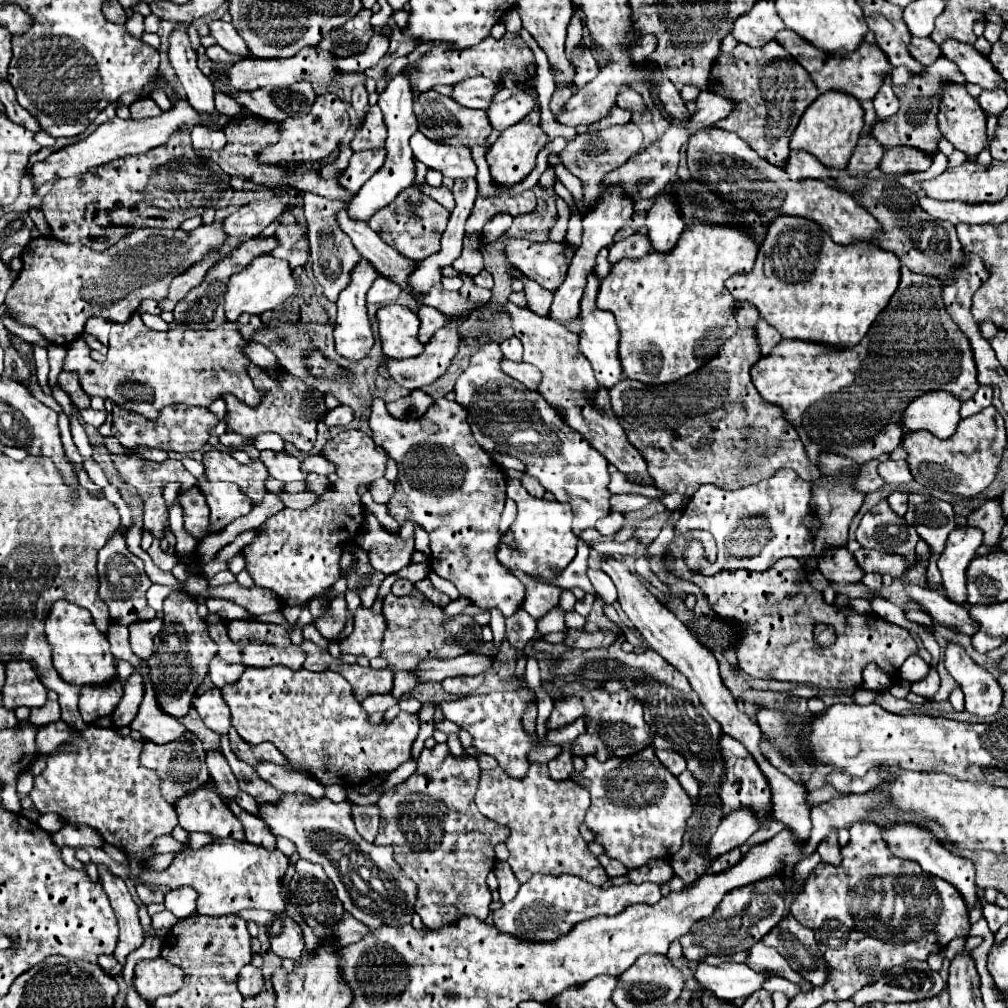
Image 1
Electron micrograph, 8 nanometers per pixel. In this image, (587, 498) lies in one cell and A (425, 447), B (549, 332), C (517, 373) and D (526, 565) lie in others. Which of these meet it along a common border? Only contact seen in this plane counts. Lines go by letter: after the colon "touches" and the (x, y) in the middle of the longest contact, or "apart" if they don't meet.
A: touches (469, 426)
B: touches (571, 427)
C: touches (514, 378)
D: touches (572, 515)

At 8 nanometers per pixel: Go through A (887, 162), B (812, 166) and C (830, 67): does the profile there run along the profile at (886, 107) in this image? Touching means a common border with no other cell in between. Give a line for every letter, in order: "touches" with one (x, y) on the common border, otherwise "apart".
A: apart
B: apart
C: touches (880, 88)

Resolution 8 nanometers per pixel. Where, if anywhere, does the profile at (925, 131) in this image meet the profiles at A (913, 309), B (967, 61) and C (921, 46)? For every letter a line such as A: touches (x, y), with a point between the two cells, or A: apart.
A: apart
B: touches (956, 67)
C: touches (933, 63)

